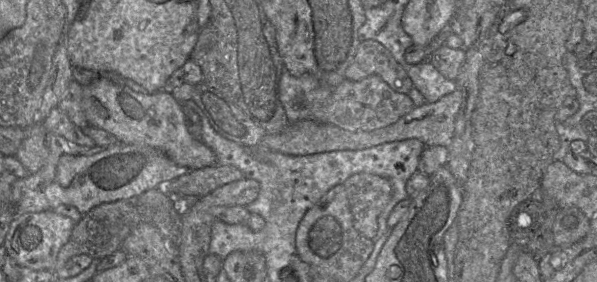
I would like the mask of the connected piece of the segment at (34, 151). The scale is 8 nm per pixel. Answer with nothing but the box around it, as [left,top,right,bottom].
[17,122,50,174]

